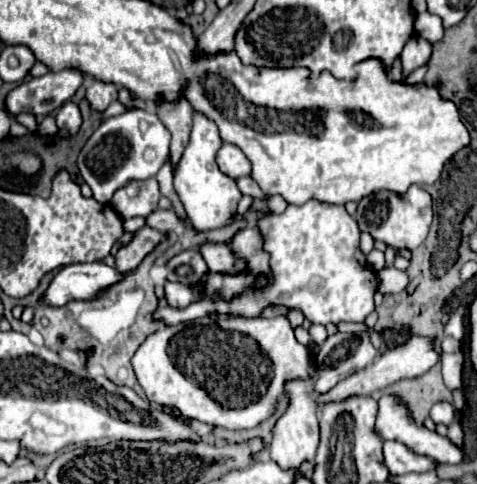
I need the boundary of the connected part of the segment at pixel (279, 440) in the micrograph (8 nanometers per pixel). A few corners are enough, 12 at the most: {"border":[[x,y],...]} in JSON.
{"border":[[302,378],[284,384],[286,412],[272,428],[272,460],[314,458],[318,408]]}

